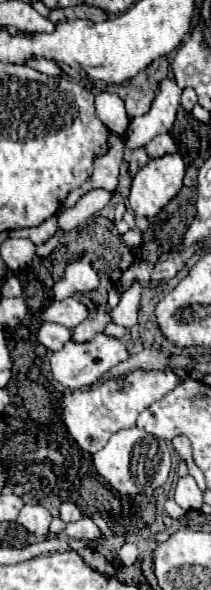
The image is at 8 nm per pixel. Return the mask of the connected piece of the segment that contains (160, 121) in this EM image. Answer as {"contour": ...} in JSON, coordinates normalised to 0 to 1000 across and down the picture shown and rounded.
{"contour":[[[773,134],[754,161],[735,164],[706,192],[621,202],[602,222],[583,225],[592,249],[659,253],[687,249],[735,229],[791,225],[820,215],[829,192],[848,185],[858,151],[820,134]]]}

